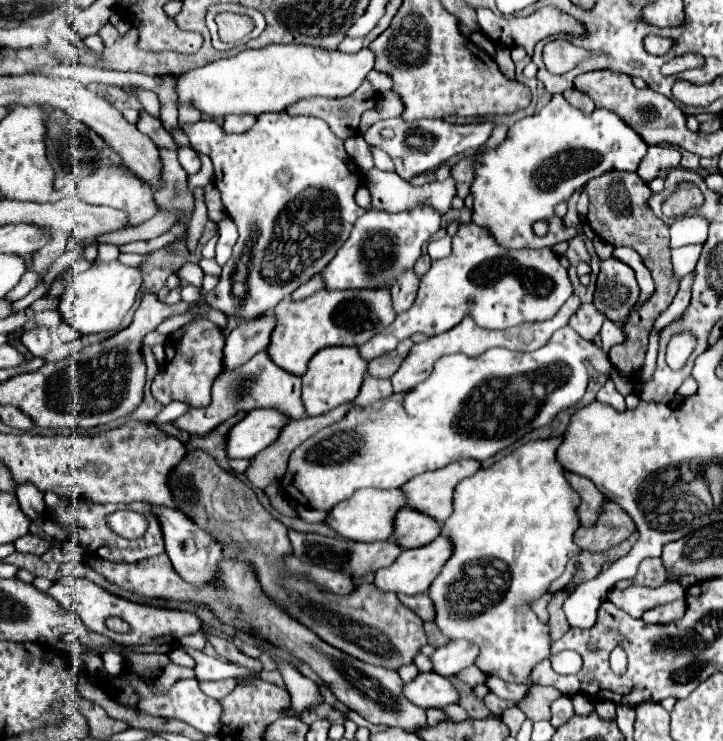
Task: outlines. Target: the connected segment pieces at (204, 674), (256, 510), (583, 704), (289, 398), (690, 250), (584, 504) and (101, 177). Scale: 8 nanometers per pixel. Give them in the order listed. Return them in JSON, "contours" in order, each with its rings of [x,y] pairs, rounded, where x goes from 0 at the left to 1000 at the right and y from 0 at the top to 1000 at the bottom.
{"contours":[[[[249,870],[249,876],[261,880],[270,888],[270,910],[272,918],[300,918],[300,915],[317,915],[317,912],[355,912],[355,907],[344,904],[344,901],[333,901],[328,896],[317,896],[300,888],[286,885],[281,877],[267,877],[267,874],[256,874]]],[[[281,607],[259,613],[237,637],[234,656],[250,691],[259,694],[286,721],[308,731],[311,753],[347,758],[355,767],[361,794],[378,804],[378,810],[394,815],[411,839],[430,848],[452,869],[494,891],[541,904],[568,896],[582,880],[582,872],[591,869],[582,834],[560,821],[560,815],[555,815],[544,799],[527,799],[519,788],[499,788],[497,796],[485,799],[483,804],[461,804],[444,802],[425,783],[391,780],[391,750],[402,745],[397,713],[364,686],[342,653],[311,637],[292,613]]],[[[801,934],[790,942],[790,947],[793,947],[793,955],[795,955],[795,964],[804,964],[804,966],[812,966],[823,958],[823,947],[812,937]]],[[[369,472],[358,475],[355,480],[350,480],[350,486],[342,486],[322,502],[311,502],[311,507],[300,507],[292,526],[292,545],[284,551],[261,551],[261,556],[239,567],[239,572],[248,580],[281,591],[289,583],[295,583],[303,572],[325,561],[328,556],[333,553],[344,556],[353,551],[386,551],[402,567],[414,567],[422,561],[422,551],[416,545],[416,510],[394,502],[391,497],[383,497],[383,491],[372,486]]],[[[950,329],[950,332],[942,332],[942,335],[931,337],[931,364],[934,364],[934,372],[939,378],[947,370],[961,364],[961,356],[970,345],[970,335],[972,335],[972,329]]],[[[781,637],[787,653],[804,667],[804,683],[801,683],[801,699],[806,710],[820,710],[828,702],[828,694],[834,691],[837,669],[823,659],[823,653],[815,645],[806,645],[793,637]]],[[[151,224],[151,227],[137,227],[134,232],[123,235],[120,240],[112,243],[112,254],[107,254],[104,262],[112,273],[120,275],[140,275],[140,278],[154,278],[162,283],[173,283],[178,289],[181,302],[198,302],[217,286],[217,275],[212,270],[212,259],[203,246],[198,246],[192,238],[187,238],[178,227],[173,224]]]]}

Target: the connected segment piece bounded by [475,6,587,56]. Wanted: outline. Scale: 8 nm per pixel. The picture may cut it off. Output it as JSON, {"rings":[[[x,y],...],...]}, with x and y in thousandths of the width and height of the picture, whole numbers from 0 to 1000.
{"rings":[[[660,11],[660,27],[663,27],[663,35],[665,40],[674,46],[674,51],[679,49],[682,57],[687,59],[721,59],[726,62],[729,73],[734,76],[737,73],[737,65],[746,54],[754,54],[754,51],[762,51],[768,46],[784,46],[784,49],[793,49],[793,51],[806,51],[812,49],[812,40],[806,38],[806,32],[801,27],[795,27],[793,22],[770,13],[770,11],[746,11],[743,16],[737,16],[734,22],[729,24],[715,24],[715,22],[687,22],[682,19],[676,11]]]}

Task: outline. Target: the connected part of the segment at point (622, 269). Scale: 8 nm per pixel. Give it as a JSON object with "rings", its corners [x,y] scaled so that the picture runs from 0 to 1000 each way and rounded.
{"rings":[[[853,348],[831,351],[820,410],[845,435],[862,435],[884,405],[884,386],[876,364]]]}

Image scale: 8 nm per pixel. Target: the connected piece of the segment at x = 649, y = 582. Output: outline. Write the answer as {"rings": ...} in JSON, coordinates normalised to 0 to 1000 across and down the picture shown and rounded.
{"rings":[[[892,753],[892,756],[887,756],[878,780],[853,785],[851,794],[867,794],[867,791],[898,791],[898,794],[909,794],[917,785],[920,785],[920,767],[914,761],[914,753]]]}

